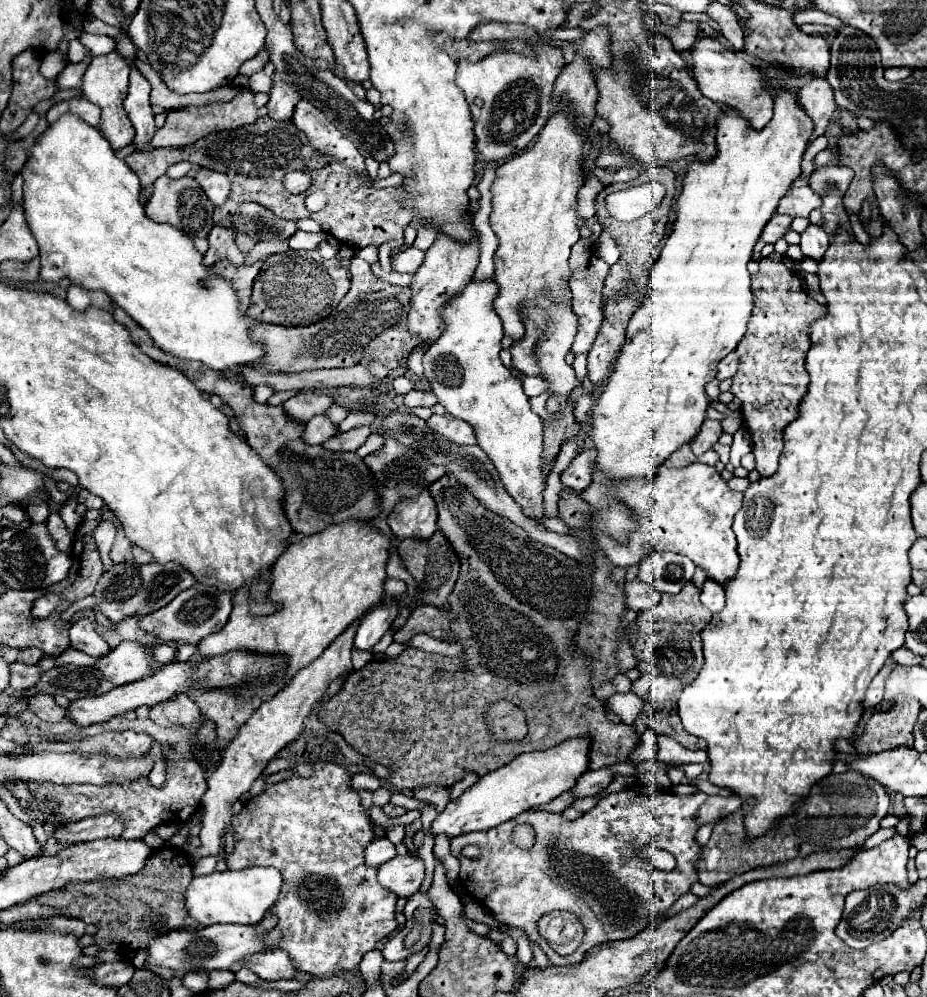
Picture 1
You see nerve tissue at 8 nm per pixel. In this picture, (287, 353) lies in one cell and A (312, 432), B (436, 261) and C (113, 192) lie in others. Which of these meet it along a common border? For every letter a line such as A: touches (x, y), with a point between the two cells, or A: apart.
A: apart
B: touches (407, 315)
C: touches (257, 341)

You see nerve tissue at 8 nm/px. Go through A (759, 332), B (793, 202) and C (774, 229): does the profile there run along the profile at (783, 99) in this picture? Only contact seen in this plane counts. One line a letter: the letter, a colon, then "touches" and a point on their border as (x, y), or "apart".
A: touches (751, 312)
B: touches (782, 197)
C: touches (765, 225)

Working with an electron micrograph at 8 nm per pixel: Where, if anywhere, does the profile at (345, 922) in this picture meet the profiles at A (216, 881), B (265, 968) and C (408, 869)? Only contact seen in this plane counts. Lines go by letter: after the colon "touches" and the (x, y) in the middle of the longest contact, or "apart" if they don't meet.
A: touches (265, 866)
B: touches (290, 958)
C: touches (383, 885)

